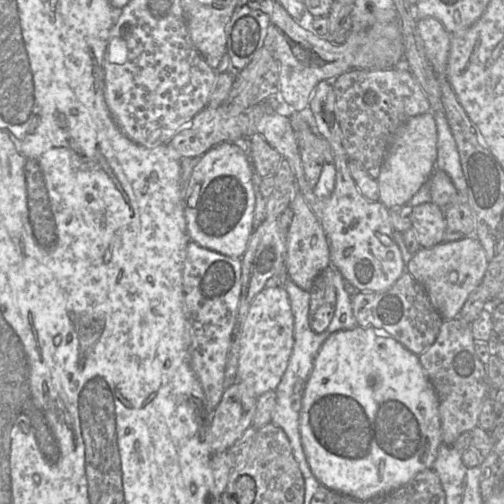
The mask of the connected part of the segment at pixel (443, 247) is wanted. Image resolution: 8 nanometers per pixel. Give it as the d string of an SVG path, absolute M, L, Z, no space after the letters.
M473 235L457 241L442 242L430 248L420 248L406 266L406 270L427 292L430 301L443 319L459 316L468 296L482 283L489 260Z

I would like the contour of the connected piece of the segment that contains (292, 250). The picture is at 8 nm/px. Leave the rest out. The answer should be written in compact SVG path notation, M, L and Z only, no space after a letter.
M300 193L293 195L289 206L293 217L286 233L285 269L298 287L310 291L318 274L330 265L329 243L319 219Z

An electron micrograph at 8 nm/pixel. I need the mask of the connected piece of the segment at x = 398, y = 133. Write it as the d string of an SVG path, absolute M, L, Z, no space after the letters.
M432 111L414 116L401 124L391 137L379 176L379 201L388 209L406 205L431 177L437 160L437 128Z

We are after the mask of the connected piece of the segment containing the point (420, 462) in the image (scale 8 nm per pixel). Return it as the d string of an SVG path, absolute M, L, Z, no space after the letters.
M359 325L352 329L339 330L329 335L320 347L314 367L307 381L299 418L303 450L308 465L322 486L365 502L393 491L409 482L417 473L432 469L439 445L442 443L438 399L419 361L419 356L409 351L393 337L377 336L372 328Z

